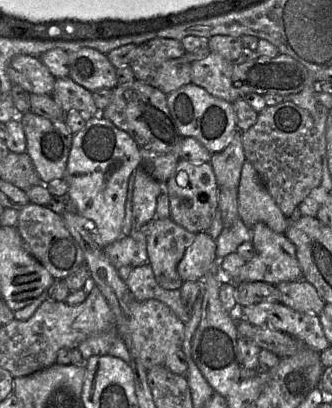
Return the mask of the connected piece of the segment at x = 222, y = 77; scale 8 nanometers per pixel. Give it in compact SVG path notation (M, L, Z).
M210 53L192 63L191 83L224 101L234 103L241 94L234 86L232 72L234 63L216 53Z

